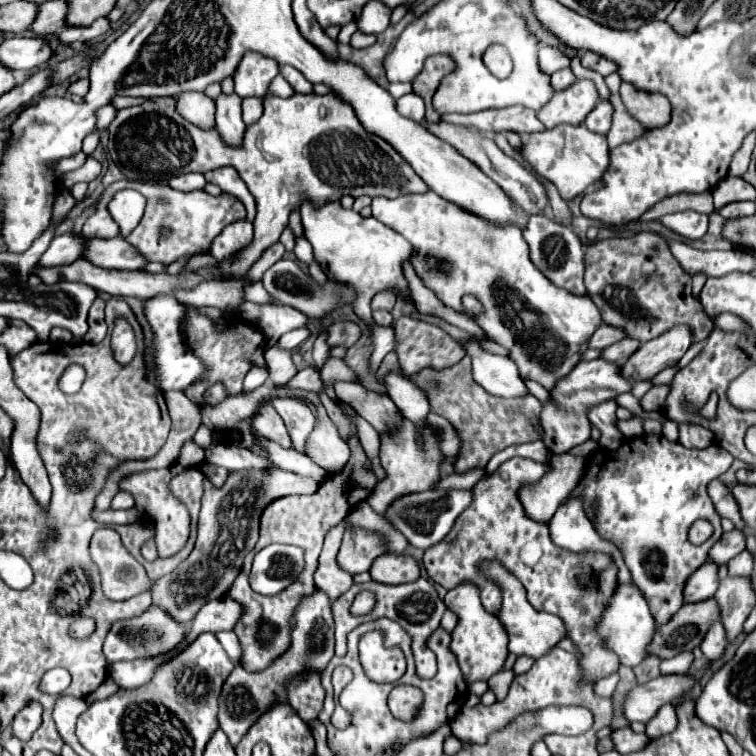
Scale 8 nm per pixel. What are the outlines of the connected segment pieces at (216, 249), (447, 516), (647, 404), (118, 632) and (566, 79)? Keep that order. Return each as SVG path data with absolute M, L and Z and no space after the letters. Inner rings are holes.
M247 220L233 222L231 226L223 228L219 238L215 238L215 242L211 246L211 254L219 262L223 262L227 258L233 258L243 248L247 248L251 244L251 240L253 240L253 224L249 224Z
M433 490L433 492L415 492L415 494L407 494L403 498L397 498L385 512L387 522L391 522L399 532L403 532L403 536L407 538L409 544L413 544L415 548L423 548L427 550L429 546L435 546L437 542L441 542L455 518L473 502L473 492L471 490Z
M657 386L657 388L651 388L639 402L641 402L641 408L645 412L659 412L663 402L665 402L665 396L667 394L667 386Z
M151 606L139 618L131 618L127 622L117 622L105 638L103 654L105 654L107 662L135 660L135 658L143 658L143 656L163 654L169 648L173 648L175 644L179 644L185 632L187 632L187 626L175 626L175 622L171 622L171 618L167 618L167 614L163 614L163 610L155 610L155 606Z
M569 68L559 70L559 72L555 72L555 74L551 76L551 88L553 88L553 90L563 90L563 88L571 86L573 82L575 82L575 76L573 76L573 72L571 72Z

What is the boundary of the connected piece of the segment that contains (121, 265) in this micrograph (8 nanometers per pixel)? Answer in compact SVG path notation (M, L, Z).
M123 236L115 238L87 238L83 248L83 258L93 262L101 268L115 268L115 270L141 270L147 262L135 254L129 242Z

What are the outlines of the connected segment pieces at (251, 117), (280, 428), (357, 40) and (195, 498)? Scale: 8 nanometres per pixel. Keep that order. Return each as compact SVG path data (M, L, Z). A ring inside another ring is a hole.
M245 98L243 100L243 122L247 126L255 124L263 114L263 104L259 98Z
M265 406L257 415L254 415L251 418L251 426L255 426L255 430L259 430L259 434L279 442L283 448L291 448L289 432L273 406Z
M355 32L355 34L351 36L351 42L349 42L349 46L351 46L351 48L357 48L357 50L361 50L361 48L367 48L367 46L371 46L371 44L375 42L375 38L377 38L377 36L373 36L373 34Z
M185 470L171 480L171 492L187 506L191 514L197 514L199 498L203 494L203 476L195 470Z

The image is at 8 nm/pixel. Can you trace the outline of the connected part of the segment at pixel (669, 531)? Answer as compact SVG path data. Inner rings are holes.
M643 434L637 438L623 440L617 450L603 450L597 448L587 460L585 460L585 474L577 488L561 502L565 504L571 498L583 498L583 510L585 516L591 520L597 534L615 544L619 552L623 554L623 560L631 572L633 582L643 592L645 600L649 602L651 614L655 622L667 622L679 606L683 606L683 582L687 580L687 574L691 570L697 570L701 564L707 562L707 550L721 538L721 516L715 512L711 498L707 494L707 484L715 478L719 478L727 468L731 466L733 456L719 448L717 444L711 444L709 448L695 450L685 448L679 442L669 442L665 436L657 434ZM699 518L709 520L715 526L713 536L701 544L693 546L687 538L687 532L691 524Z

